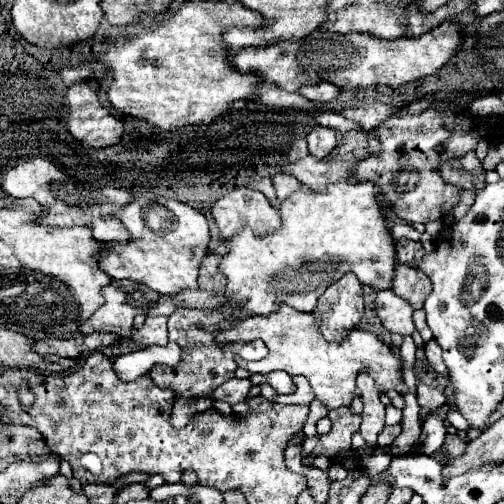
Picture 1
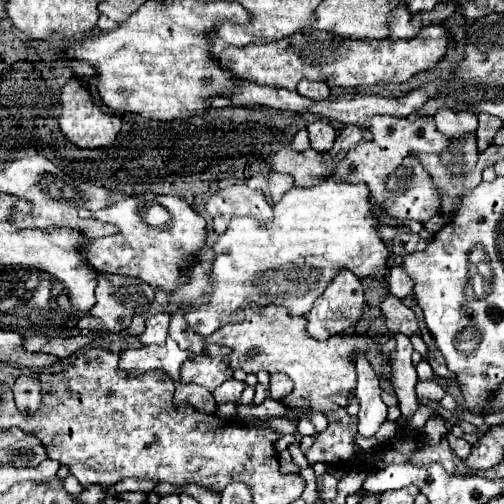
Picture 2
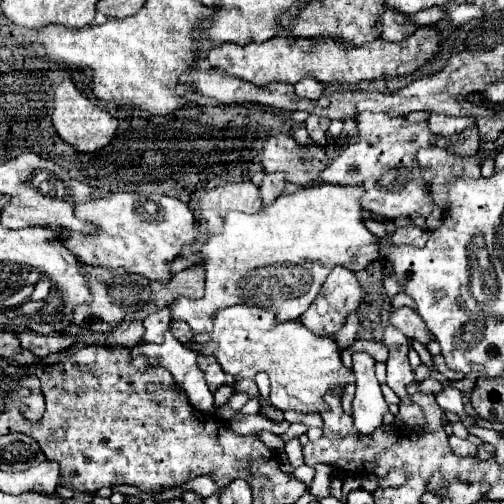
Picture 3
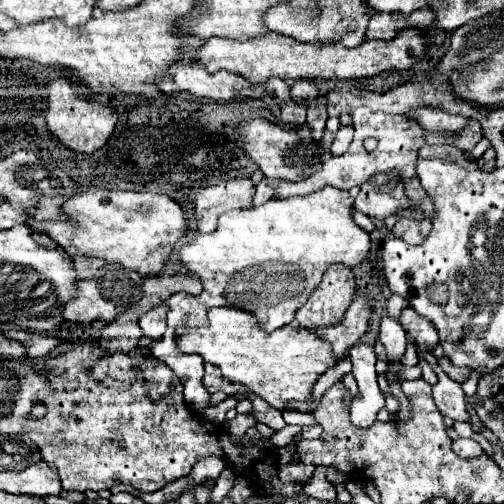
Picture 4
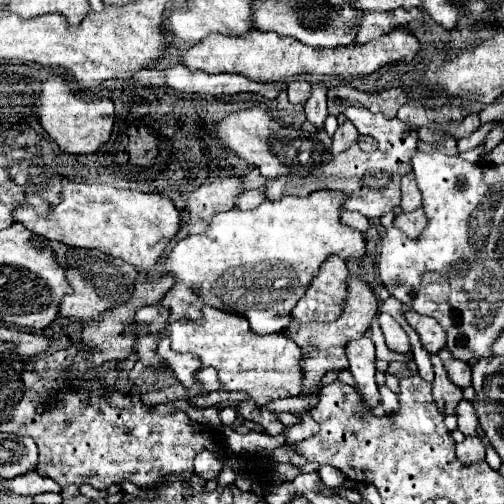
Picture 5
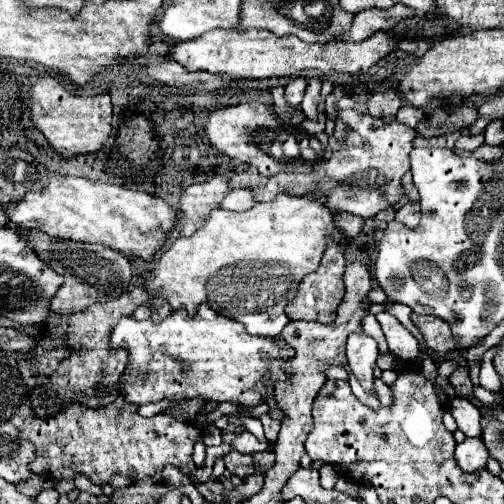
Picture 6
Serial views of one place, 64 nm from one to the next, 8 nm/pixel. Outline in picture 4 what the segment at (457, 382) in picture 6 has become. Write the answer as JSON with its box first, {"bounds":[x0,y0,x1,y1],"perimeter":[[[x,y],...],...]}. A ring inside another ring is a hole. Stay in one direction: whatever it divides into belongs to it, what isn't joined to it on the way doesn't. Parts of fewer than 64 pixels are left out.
{"bounds":[438,358,470,384],"perimeter":[[[440,358],[438,362],[440,362],[440,366],[444,368],[444,372],[448,374],[448,378],[452,378],[454,382],[462,384],[462,382],[466,382],[466,380],[468,380],[468,376],[470,376],[470,370],[468,370],[468,368],[458,368],[458,366],[452,366],[452,362],[450,362],[448,358]]]}

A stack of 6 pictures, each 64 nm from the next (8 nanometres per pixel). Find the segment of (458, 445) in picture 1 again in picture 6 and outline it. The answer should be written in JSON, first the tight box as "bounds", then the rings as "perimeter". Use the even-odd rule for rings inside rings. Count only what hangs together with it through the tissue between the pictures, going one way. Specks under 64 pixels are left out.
{"bounds":[456,438,488,472],"perimeter":[[[466,438],[462,444],[456,446],[456,462],[464,472],[478,472],[486,468],[488,452],[480,438]]]}

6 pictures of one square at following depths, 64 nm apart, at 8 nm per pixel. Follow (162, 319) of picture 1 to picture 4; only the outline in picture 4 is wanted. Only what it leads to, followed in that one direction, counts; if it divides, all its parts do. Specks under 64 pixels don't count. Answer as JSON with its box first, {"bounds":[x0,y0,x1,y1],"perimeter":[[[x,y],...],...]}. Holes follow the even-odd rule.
{"bounds":[140,304,168,340],"perimeter":[[[162,304],[162,306],[148,310],[144,316],[140,316],[140,328],[144,336],[152,340],[160,340],[160,336],[166,330],[166,314],[168,314],[168,306]]]}

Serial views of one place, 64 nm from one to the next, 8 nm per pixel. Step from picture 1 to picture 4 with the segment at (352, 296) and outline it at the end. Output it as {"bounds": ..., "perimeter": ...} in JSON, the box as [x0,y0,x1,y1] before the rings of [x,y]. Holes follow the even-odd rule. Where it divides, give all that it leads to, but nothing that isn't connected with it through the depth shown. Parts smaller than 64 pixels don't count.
{"bounds":[296,264,354,330],"perimeter":[[[332,264],[324,272],[318,288],[310,294],[308,302],[296,312],[296,322],[308,330],[340,322],[352,302],[354,288],[352,270],[344,264]]]}

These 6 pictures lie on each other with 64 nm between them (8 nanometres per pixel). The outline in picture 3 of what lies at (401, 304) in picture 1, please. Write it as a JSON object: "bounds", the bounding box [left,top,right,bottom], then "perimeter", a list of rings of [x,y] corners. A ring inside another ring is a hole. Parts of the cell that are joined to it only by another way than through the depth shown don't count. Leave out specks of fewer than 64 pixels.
{"bounds":[390,308,434,346],"perimeter":[[[398,308],[390,312],[390,322],[410,340],[418,340],[424,346],[428,346],[428,342],[434,338],[432,332],[428,330],[428,326],[424,324],[424,320],[420,320],[418,312],[412,308]]]}

